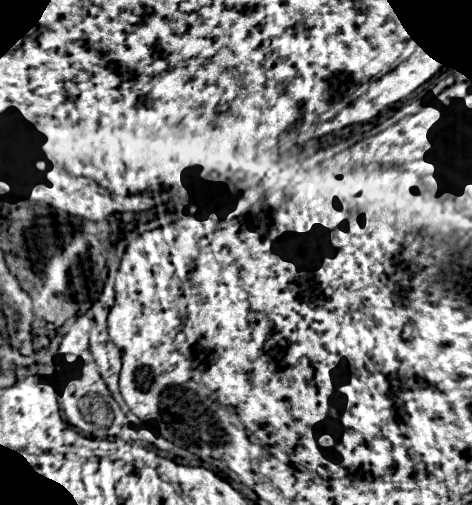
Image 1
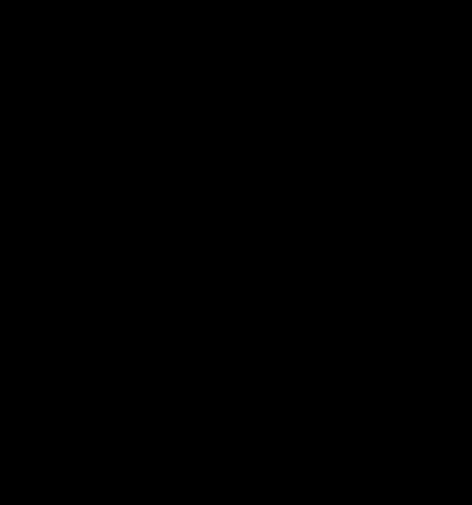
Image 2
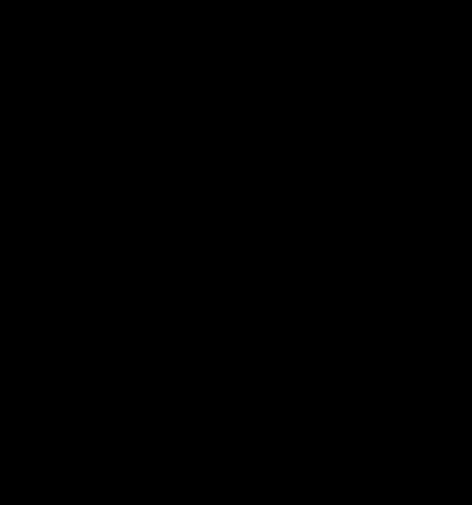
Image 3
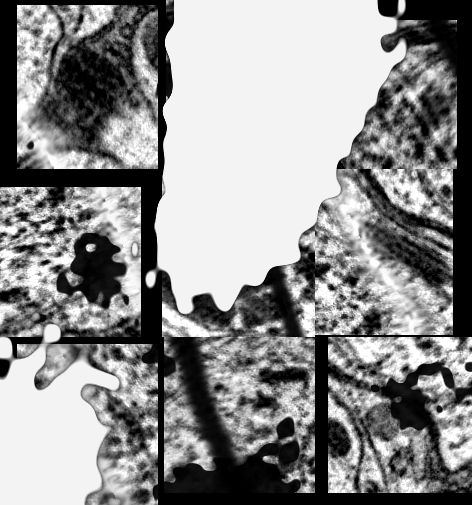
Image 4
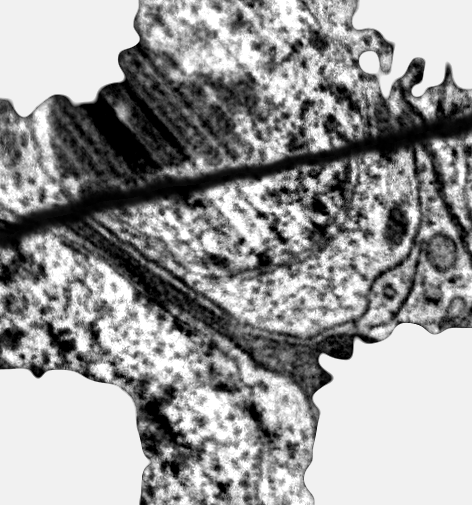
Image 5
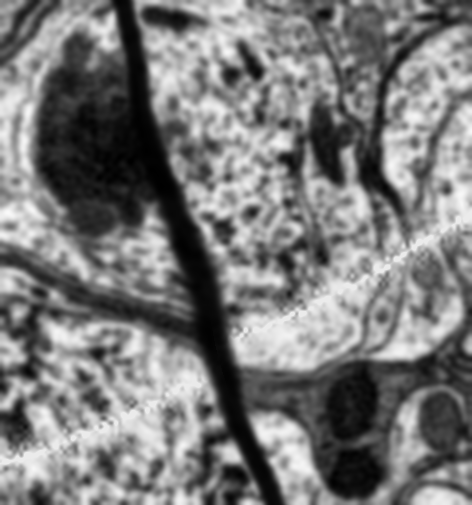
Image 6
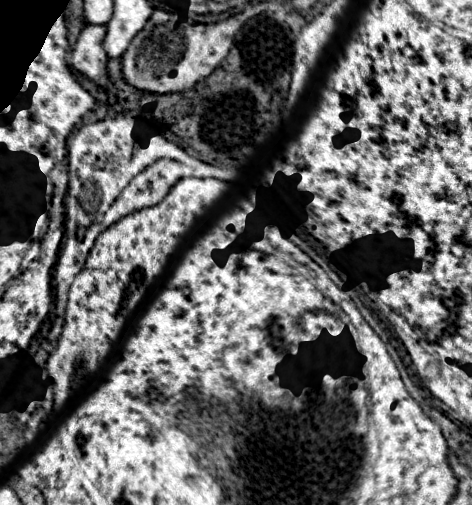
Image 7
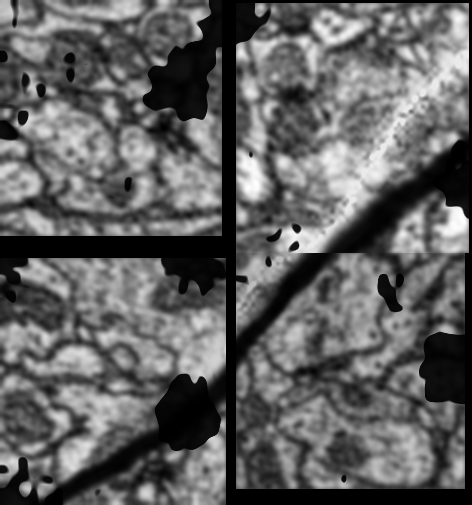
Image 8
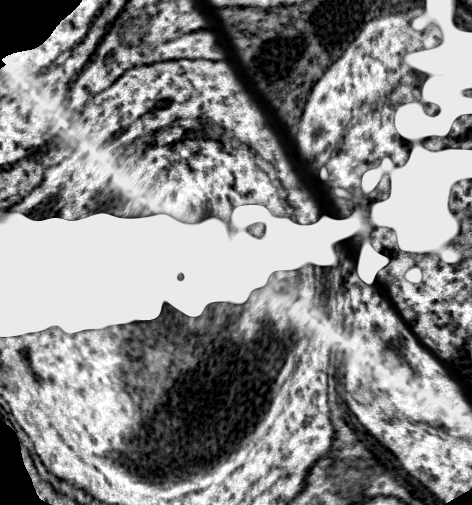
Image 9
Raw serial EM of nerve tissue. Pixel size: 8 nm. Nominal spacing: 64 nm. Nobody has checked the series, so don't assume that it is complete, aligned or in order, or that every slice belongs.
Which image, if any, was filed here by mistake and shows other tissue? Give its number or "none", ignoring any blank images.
8

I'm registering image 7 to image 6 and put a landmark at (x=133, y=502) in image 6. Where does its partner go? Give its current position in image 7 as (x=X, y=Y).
(x=467, y=151)

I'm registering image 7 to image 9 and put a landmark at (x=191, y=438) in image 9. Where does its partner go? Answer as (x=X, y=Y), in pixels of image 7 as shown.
(x=290, y=504)

